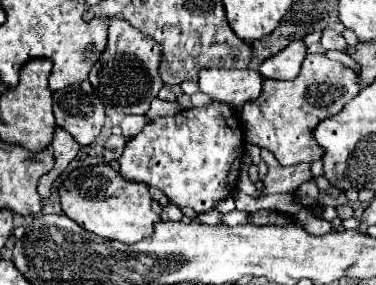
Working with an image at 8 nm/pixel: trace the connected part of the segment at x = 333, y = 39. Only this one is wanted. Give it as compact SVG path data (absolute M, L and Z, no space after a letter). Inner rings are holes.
M327 28L327 30L323 30L321 46L323 46L325 50L345 50L345 48L347 48L347 42L345 42L345 38L343 38L339 32Z

